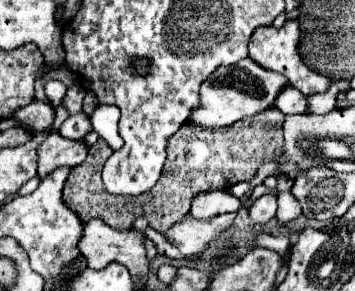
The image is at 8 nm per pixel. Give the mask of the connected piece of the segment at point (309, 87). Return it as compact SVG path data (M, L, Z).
M288 21L286 25L282 25L278 29L276 27L258 27L250 37L248 57L268 71L286 75L290 85L296 87L298 91L302 91L304 95L322 93L322 89L326 89L326 85L330 85L330 79L326 79L326 77L314 73L312 69L306 69L306 65L302 65L302 57L298 57L298 21Z

